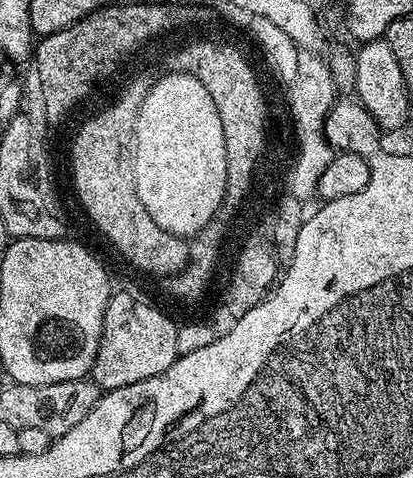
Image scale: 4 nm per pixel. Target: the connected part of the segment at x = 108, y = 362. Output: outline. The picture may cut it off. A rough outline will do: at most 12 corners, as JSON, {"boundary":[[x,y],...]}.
{"boundary":[[119,290],[92,378],[103,392],[164,373],[179,324]]}

